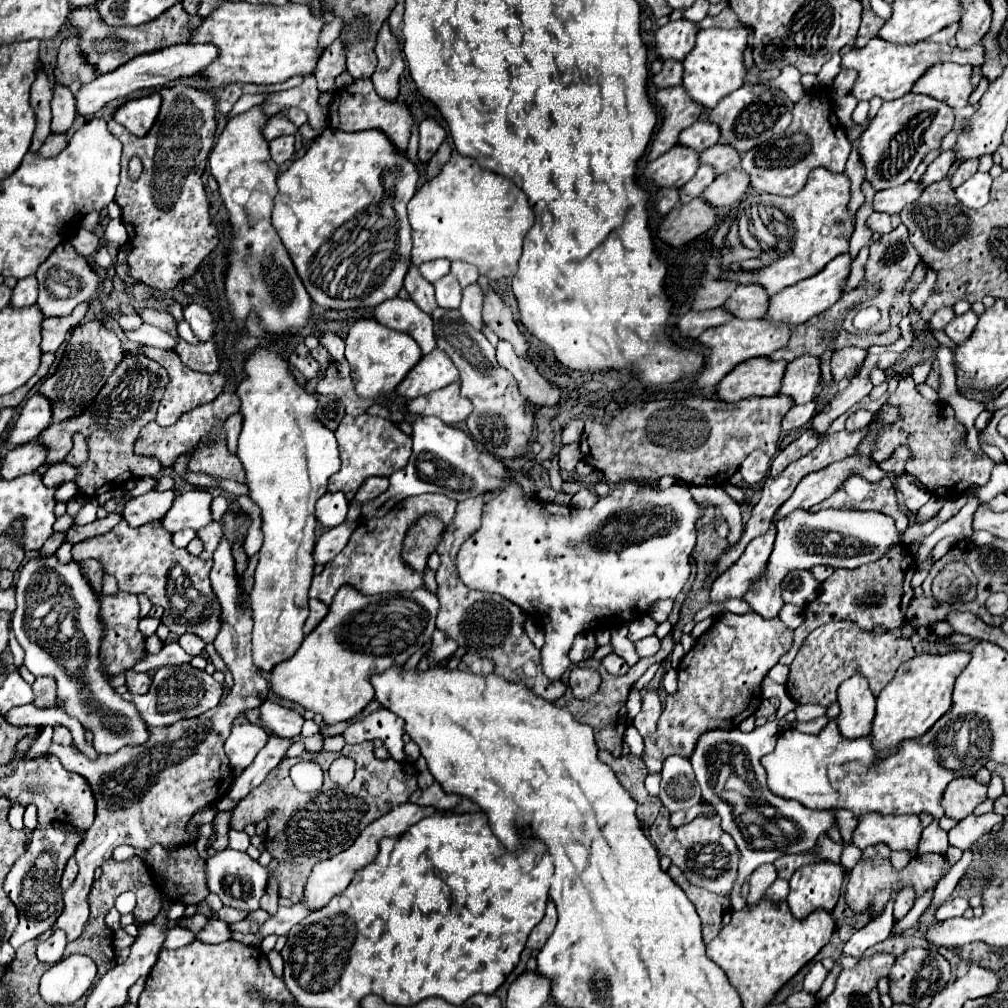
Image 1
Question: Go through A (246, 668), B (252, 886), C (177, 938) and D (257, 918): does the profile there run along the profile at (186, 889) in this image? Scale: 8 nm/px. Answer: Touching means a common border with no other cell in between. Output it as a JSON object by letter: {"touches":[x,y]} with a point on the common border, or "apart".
{"A":{"touches":[171,848]},"B":{"touches":[204,877]},"C":"apart","D":"apart"}

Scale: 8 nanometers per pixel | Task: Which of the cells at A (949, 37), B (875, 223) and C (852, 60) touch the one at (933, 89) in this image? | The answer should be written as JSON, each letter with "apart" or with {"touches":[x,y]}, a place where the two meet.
{"A":"apart","B":"apart","C":{"touches":[935,63]}}

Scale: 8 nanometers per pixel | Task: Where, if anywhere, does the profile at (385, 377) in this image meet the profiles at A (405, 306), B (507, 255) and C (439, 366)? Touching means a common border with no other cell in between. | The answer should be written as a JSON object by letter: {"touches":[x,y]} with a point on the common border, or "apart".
{"A":{"touches":[400,331]},"B":"apart","C":{"touches":[405,375]}}

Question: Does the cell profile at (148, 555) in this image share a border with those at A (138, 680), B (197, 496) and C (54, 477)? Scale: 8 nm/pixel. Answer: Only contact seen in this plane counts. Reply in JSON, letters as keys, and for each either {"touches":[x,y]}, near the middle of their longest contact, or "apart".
{"A":"apart","B":{"touches":[163,525]},"C":"apart"}

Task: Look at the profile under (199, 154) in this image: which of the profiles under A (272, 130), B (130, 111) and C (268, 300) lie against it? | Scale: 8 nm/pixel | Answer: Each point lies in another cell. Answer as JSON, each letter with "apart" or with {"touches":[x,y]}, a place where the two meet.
{"A":"apart","B":{"touches":[151,127]},"C":{"touches":[209,152]}}

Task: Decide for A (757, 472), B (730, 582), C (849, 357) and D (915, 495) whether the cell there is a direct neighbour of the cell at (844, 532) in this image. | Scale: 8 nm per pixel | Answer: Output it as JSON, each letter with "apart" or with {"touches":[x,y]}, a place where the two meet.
{"A":"apart","B":{"touches":[766,562]},"C":"apart","D":"apart"}

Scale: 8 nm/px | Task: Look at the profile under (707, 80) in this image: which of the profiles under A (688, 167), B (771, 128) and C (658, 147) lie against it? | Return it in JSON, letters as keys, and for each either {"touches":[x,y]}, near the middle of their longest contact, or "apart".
{"A":"apart","B":{"touches":[724,96]},"C":{"touches":[691,98]}}

